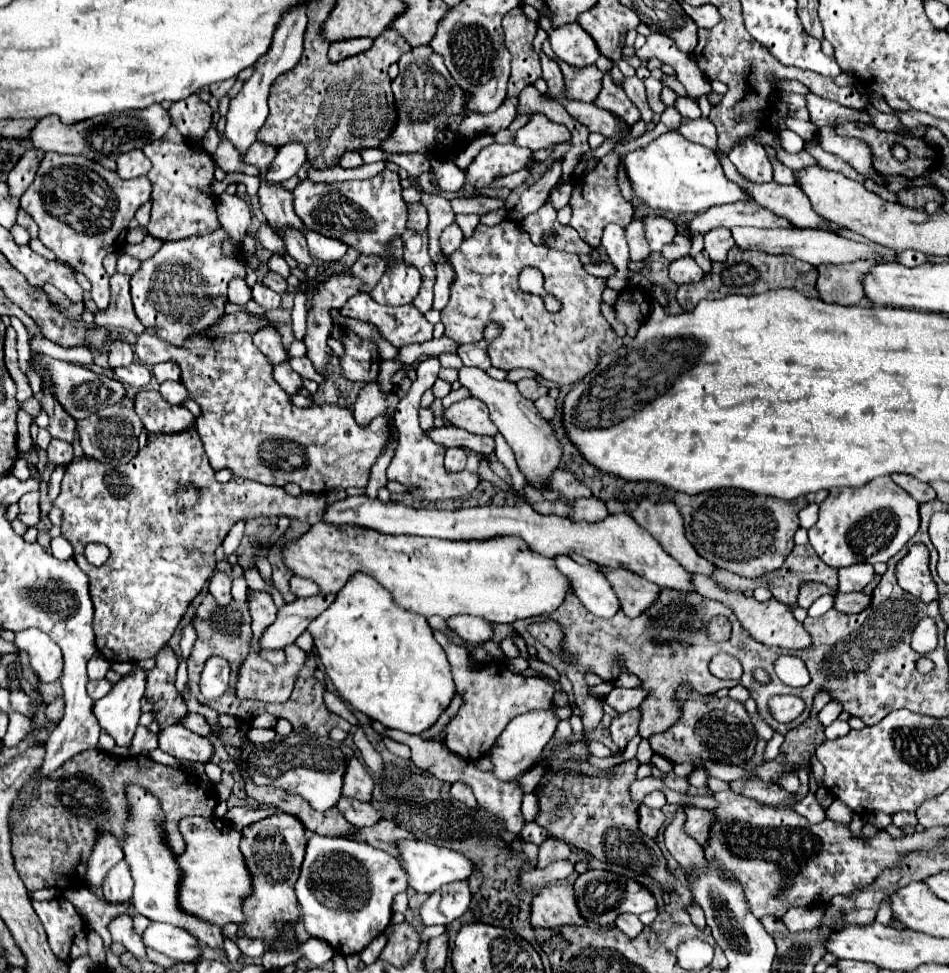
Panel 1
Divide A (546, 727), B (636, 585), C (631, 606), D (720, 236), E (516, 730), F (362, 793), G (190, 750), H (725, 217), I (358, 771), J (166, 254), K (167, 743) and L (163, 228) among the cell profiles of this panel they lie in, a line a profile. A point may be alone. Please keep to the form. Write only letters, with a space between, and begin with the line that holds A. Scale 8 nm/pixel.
A E
B C
D
F I
G K
H
J
L

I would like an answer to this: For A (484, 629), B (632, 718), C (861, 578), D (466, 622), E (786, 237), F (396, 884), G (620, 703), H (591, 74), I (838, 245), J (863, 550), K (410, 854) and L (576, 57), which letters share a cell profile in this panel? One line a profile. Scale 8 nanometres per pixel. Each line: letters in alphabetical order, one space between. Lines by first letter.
A D
B
C
E I
F
G
H
J
K
L

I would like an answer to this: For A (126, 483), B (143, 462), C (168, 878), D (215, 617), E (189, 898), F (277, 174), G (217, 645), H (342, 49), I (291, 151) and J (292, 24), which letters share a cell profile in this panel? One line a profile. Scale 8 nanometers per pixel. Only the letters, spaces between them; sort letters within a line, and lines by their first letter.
A B
C
D G
E
F I
H
J

